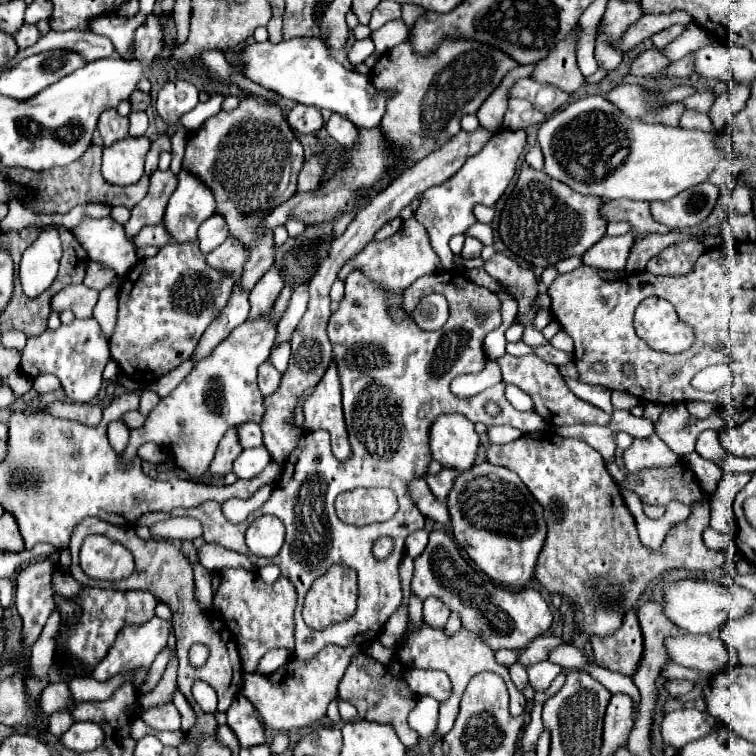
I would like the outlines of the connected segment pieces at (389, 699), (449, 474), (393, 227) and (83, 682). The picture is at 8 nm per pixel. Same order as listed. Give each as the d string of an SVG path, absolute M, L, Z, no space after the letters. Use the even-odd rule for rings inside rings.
M366 653L352 657L352 661L340 681L338 695L358 709L360 719L376 721L376 723L390 723L396 729L396 735L400 737L400 741L404 745L418 741L418 733L412 731L406 721L408 713L416 705L416 695L410 691L410 687L406 685L406 681L402 677L392 677L388 673L388 667L382 665L380 661L376 661L374 657L370 657Z
M442 469L438 475L428 475L426 477L426 483L432 487L432 491L434 491L434 495L440 499L440 501L446 501L446 497L448 497L448 493L452 491L452 487L454 487L454 481L456 481L456 477L458 477L460 473L456 471L456 469Z
M396 217L394 221L388 221L378 233L376 233L376 239L386 239L386 237L392 237L398 229L400 229L400 225L402 225L402 219L400 217Z
M74 677L68 685L70 685L70 693L72 693L74 703L90 701L92 697L96 697L96 699L110 697L110 693L106 693L106 683L100 683L94 677Z

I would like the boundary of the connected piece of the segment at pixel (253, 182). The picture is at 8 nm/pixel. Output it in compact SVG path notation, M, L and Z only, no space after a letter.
M240 95L240 105L234 111L220 111L188 135L182 169L210 187L216 199L216 213L224 215L230 235L242 239L250 249L248 263L240 277L244 289L252 289L274 265L274 235L256 235L256 231L260 231L260 221L264 221L264 215L268 215L272 207L286 203L296 193L296 177L302 163L302 143L292 129L288 129L282 107L254 95Z

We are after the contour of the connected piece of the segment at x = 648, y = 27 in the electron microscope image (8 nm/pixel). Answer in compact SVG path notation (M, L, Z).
M674 11L670 15L642 15L642 19L632 23L632 27L628 27L628 31L620 37L620 41L616 43L616 49L620 53L626 53L628 49L638 45L646 37L652 37L654 33L658 33L658 31L662 31L662 29L674 25L674 23L688 25L690 15L686 15L684 11Z

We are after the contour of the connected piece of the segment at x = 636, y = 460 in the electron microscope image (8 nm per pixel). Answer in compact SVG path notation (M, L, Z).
M656 435L646 439L634 439L632 447L624 451L624 465L628 471L640 471L646 467L672 467L678 463L678 455Z

